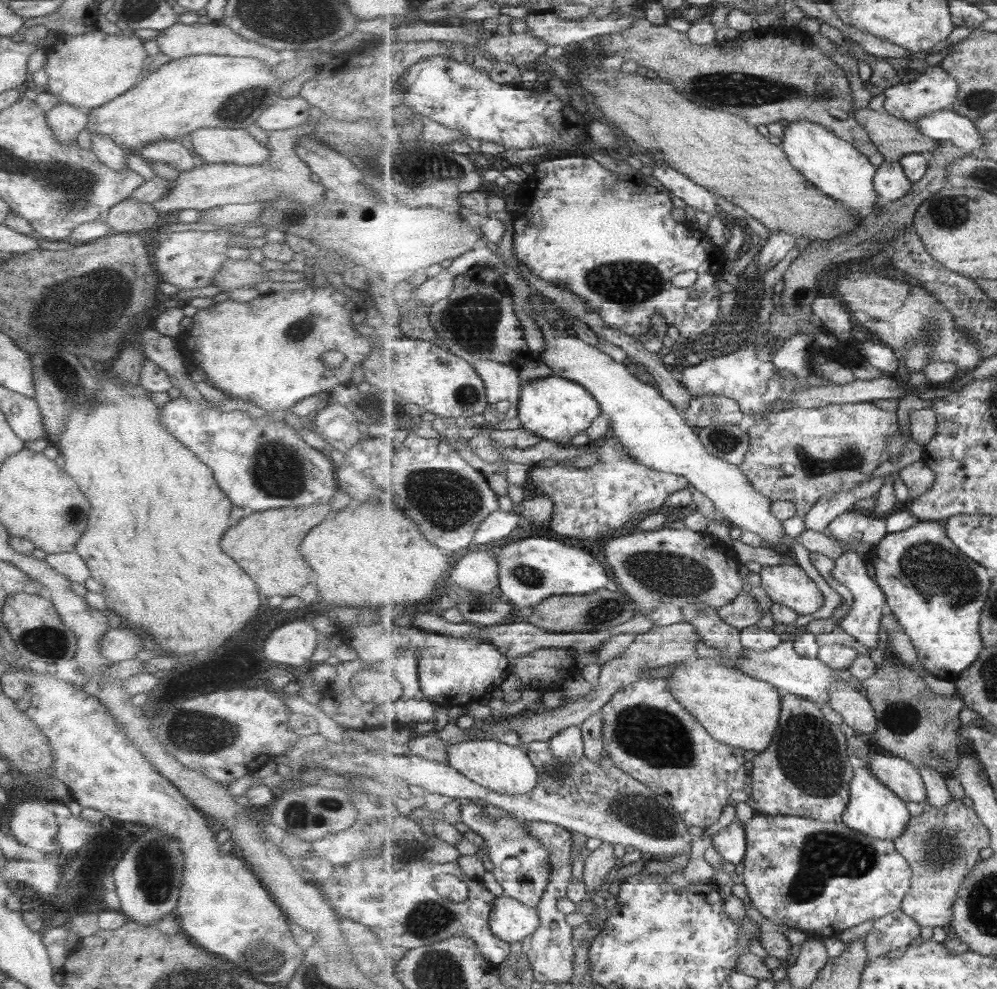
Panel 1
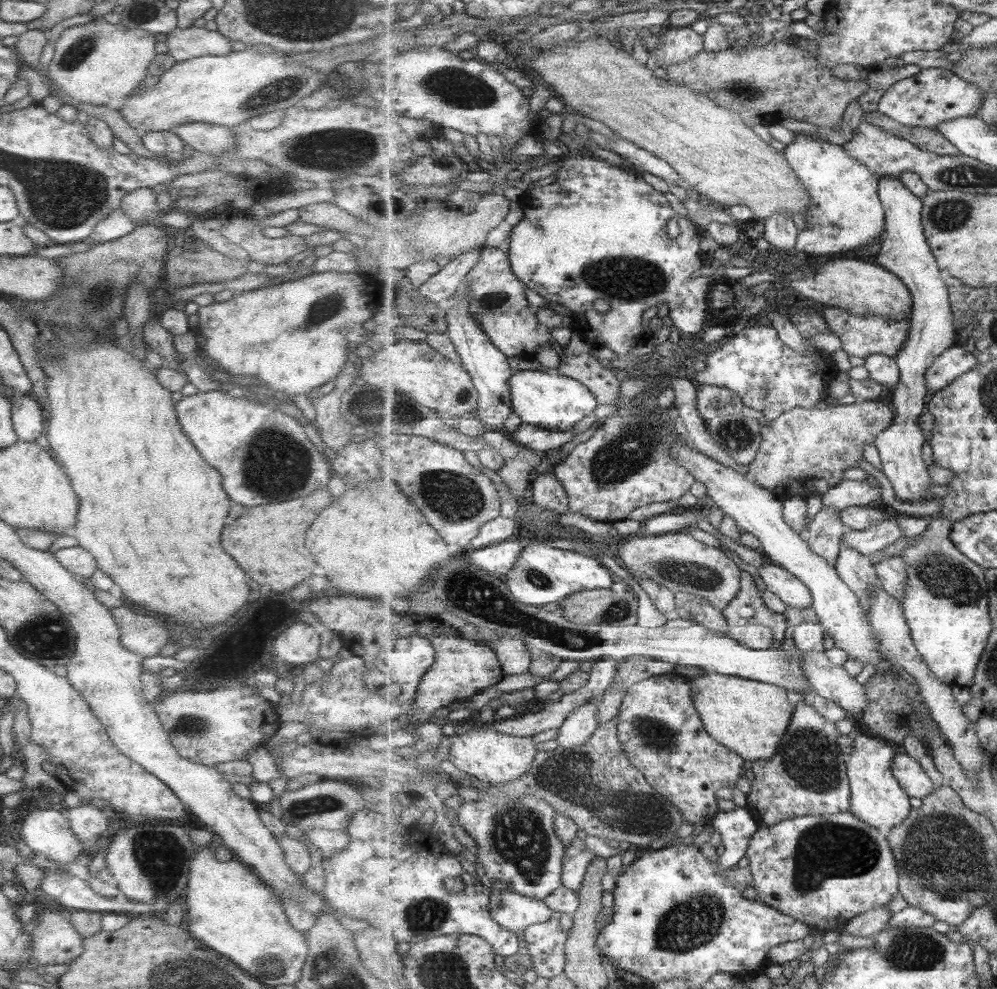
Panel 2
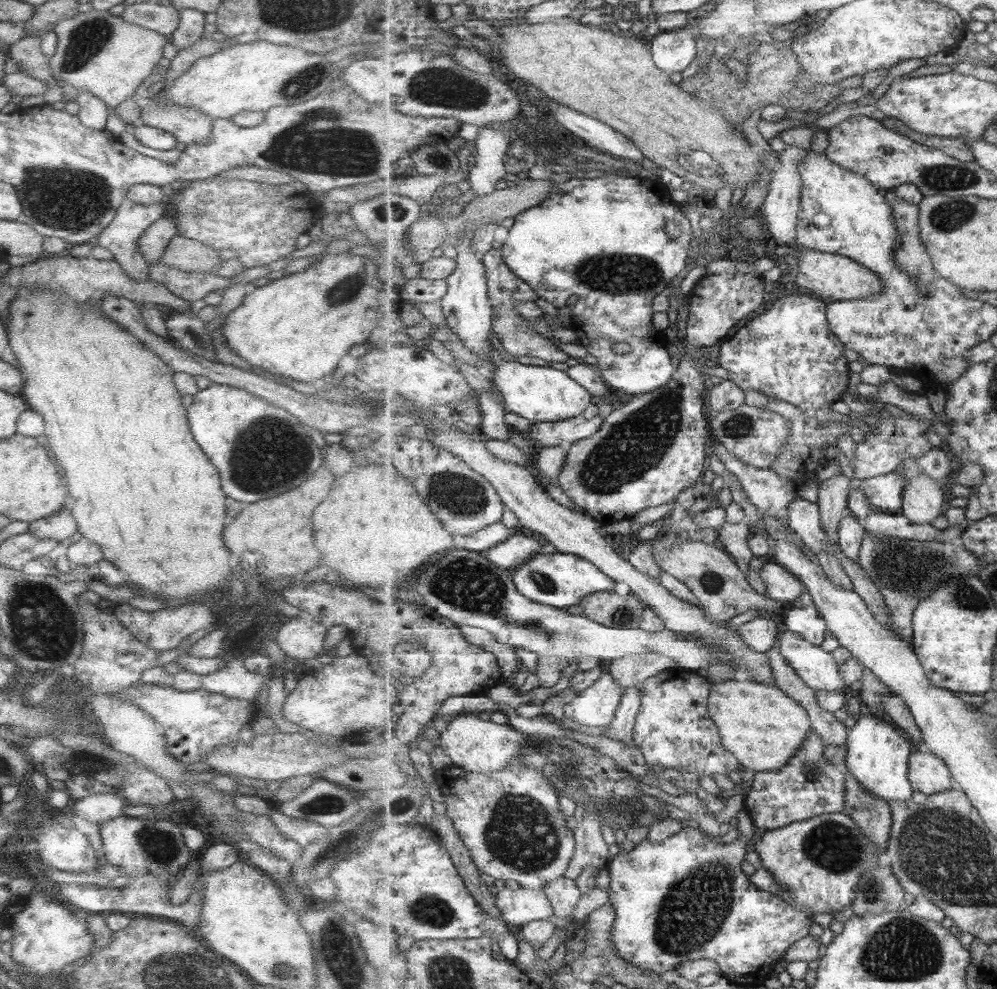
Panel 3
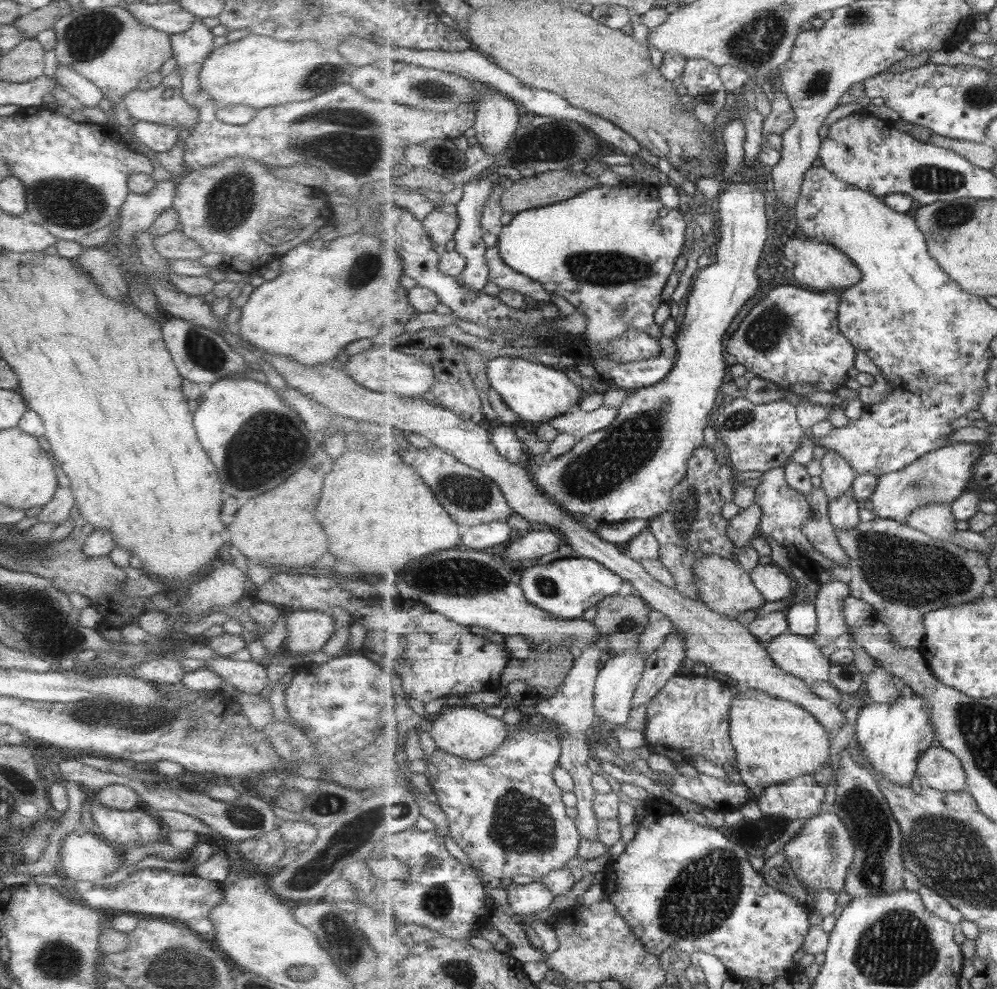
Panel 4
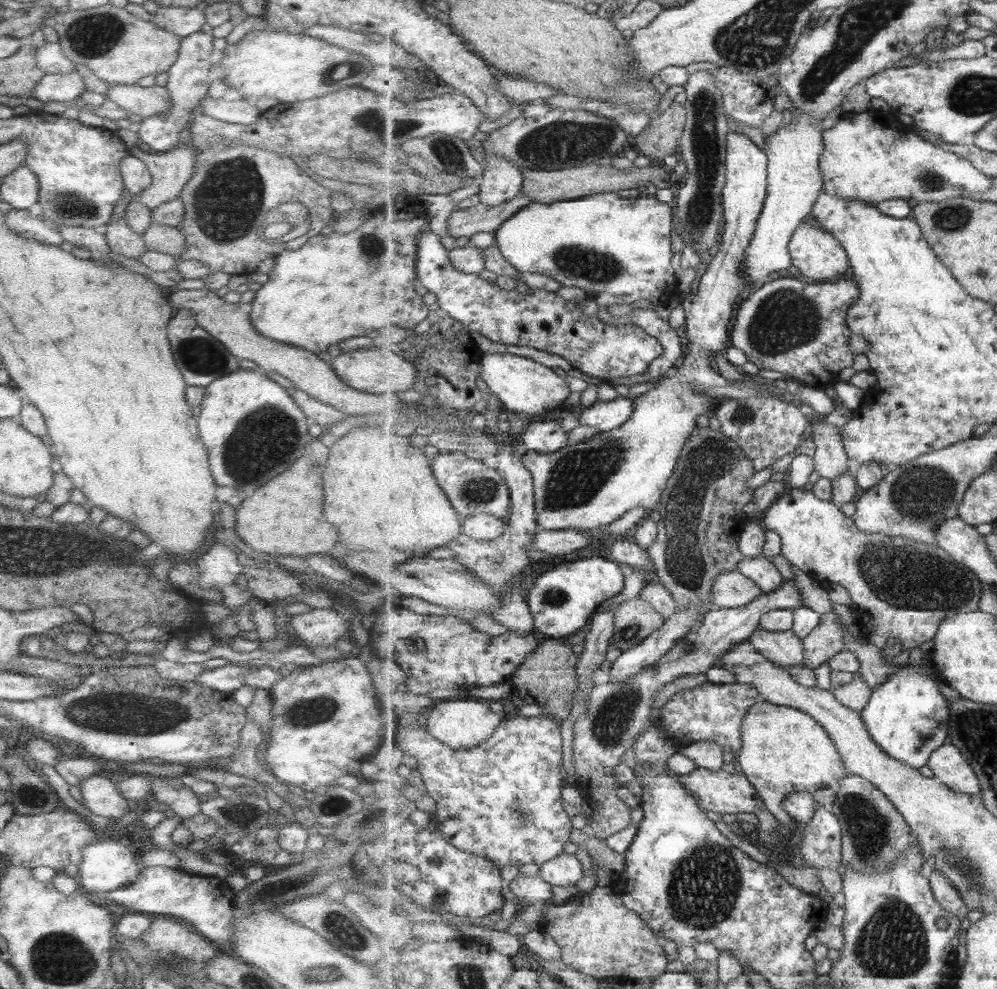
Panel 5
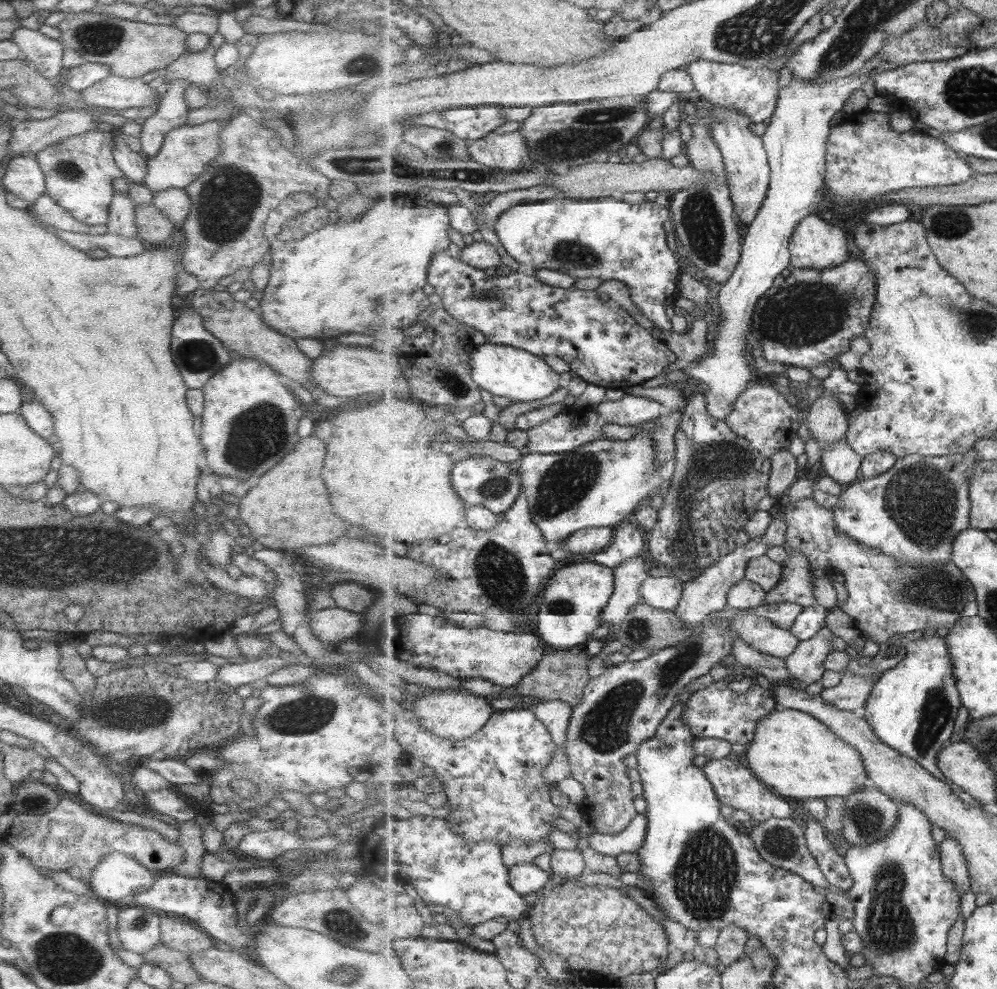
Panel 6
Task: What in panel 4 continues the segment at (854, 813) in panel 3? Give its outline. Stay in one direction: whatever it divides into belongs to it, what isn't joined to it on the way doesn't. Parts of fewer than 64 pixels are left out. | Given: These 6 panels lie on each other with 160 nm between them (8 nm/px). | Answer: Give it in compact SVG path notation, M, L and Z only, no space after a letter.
M851 751L840 752L839 768L836 772L836 798L832 811L845 821L856 841L856 858L846 878L844 890L852 898L887 896L905 886L903 872L905 863L902 853L903 833L894 817L887 797L880 789L879 781L871 771L859 764Z

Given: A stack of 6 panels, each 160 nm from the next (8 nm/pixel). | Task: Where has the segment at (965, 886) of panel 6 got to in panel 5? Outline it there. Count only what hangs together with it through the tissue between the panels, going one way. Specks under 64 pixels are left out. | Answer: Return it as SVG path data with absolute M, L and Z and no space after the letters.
M933 870L929 876L936 901L949 912L956 914L960 920L965 920L970 908L963 900L961 893L954 887L948 876L938 870Z

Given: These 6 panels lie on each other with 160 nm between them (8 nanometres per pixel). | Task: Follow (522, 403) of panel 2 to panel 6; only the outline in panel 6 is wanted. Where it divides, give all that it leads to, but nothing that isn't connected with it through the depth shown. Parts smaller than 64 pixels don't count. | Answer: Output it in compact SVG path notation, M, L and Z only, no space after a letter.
M485 342L482 345L475 345L470 353L472 377L475 382L492 395L505 396L513 403L543 400L565 386L559 373L555 372L543 357L527 352L523 348Z

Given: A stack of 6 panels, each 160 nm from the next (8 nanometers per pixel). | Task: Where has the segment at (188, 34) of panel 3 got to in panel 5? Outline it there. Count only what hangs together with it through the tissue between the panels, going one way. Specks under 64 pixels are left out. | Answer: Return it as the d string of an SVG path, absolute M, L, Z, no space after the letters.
M201 31L180 38L177 58L166 70L167 81L165 88L169 93L170 106L167 113L157 117L145 118L133 128L143 144L149 146L151 152L161 153L174 148L179 140L179 132L186 129L191 122L192 116L197 112L201 100L206 97L208 81L210 79L211 64L216 53L212 49L213 37L203 34Z

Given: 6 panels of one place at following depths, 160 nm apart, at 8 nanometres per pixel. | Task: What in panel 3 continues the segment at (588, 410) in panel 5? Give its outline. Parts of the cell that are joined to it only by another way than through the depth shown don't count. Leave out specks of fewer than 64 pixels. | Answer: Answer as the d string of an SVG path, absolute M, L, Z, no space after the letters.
M583 415L576 419L557 421L556 423L532 423L530 437L537 442L537 448L555 447L564 442L576 443L578 440L593 436L603 424L604 419L597 415L589 420Z

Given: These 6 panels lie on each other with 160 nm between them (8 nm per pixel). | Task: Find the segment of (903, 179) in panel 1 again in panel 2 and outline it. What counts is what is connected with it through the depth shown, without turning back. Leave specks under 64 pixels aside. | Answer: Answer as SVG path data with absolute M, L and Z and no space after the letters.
M894 176L880 177L879 193L886 212L886 231L875 261L900 276L908 285L912 292L913 310L910 314L911 331L907 343L899 354L894 356L900 368L900 381L894 387L890 400L892 407L896 409L896 418L886 431L875 439L874 445L882 460L882 472L890 479L898 501L924 502L929 499L925 490L933 486L929 465L925 463L922 452L927 438L919 423L921 415L928 408L925 373L938 356L957 344L955 318L950 301L951 293L946 281L941 278L942 268L937 264L933 249L924 233L923 199L913 194L900 177Z

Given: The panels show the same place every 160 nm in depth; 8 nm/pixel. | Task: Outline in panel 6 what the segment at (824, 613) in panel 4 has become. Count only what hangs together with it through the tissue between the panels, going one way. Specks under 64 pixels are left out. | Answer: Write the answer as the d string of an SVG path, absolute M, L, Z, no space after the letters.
M825 626L810 641L800 641L797 650L785 658L792 674L789 683L805 688L813 682L820 682L826 671L825 661L835 650L829 641L833 636L836 634Z

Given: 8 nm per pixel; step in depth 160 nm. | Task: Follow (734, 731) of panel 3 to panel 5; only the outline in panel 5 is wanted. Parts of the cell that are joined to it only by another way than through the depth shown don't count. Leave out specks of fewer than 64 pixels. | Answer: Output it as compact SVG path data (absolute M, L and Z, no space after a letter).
M763 700L744 716L742 729L745 744L737 753L738 771L747 776L761 793L766 808L782 824L797 823L784 809L783 802L789 795L827 787L839 792L840 780L851 774L824 725L801 709Z

